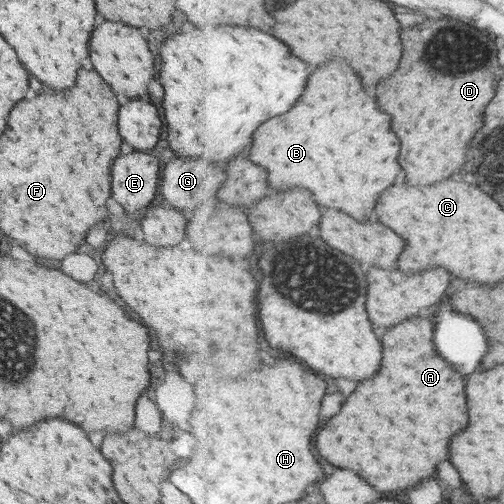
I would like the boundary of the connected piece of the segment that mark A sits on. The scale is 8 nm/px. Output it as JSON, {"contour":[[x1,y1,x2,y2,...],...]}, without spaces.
{"contour":[[420,314,390,328,386,346,386,366,376,380,362,382,356,394,346,402,344,410,332,418,318,436,318,448,324,458,340,468,362,474,372,486,386,494,404,494,418,486,424,478,434,478,438,464,450,458,450,442,456,434,464,432,470,424,468,392,464,374,452,368,442,358,434,344,434,314,424,318]]}

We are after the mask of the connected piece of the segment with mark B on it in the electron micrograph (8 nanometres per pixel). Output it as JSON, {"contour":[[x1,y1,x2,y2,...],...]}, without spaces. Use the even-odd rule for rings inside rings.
{"contour":[[336,58,312,76,306,98,292,112,258,130,250,158,268,168,274,191,298,186,318,196,334,196,322,198,320,204,368,222,368,212,378,206,380,196,394,186,402,172,400,150,402,140,392,130,392,118,364,90,356,70,344,58]]}

